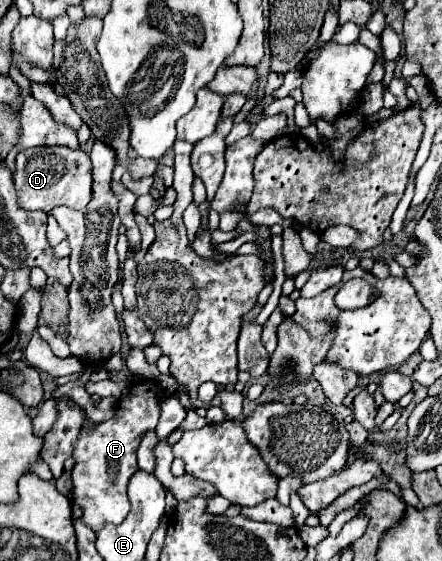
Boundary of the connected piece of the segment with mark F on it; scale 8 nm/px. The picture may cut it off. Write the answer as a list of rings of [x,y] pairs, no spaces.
[[[154,380],[134,382],[128,396],[118,400],[116,416],[106,422],[100,422],[92,428],[92,432],[80,432],[78,442],[74,442],[74,460],[76,466],[72,470],[72,498],[82,508],[82,520],[98,530],[106,522],[124,522],[130,512],[128,500],[128,482],[138,470],[136,450],[146,432],[154,430],[160,418],[160,404],[164,398],[164,390]]]

